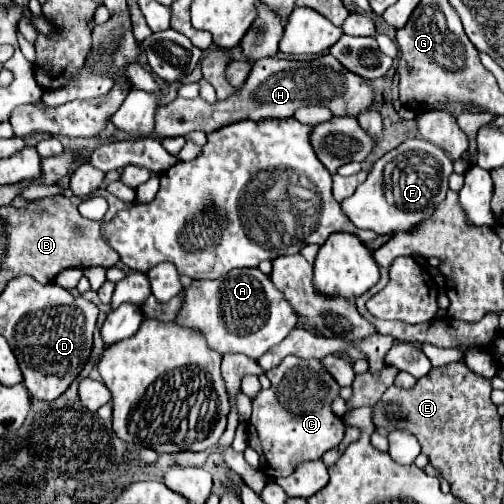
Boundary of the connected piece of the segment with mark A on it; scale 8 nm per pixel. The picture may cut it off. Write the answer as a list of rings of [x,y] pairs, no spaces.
[[[233,269],[229,275],[215,281],[195,281],[183,289],[185,303],[177,317],[177,323],[201,331],[207,337],[209,347],[223,353],[243,353],[251,359],[259,359],[273,345],[281,343],[299,317],[291,311],[289,303],[281,299],[281,293],[273,289],[273,283],[259,269]]]

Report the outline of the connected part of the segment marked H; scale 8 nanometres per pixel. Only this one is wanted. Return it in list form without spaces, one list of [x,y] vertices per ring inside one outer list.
[[[321,55],[313,61],[285,61],[275,57],[265,57],[253,63],[253,71],[249,73],[245,85],[233,95],[233,99],[219,101],[215,105],[205,103],[201,97],[197,99],[181,99],[157,107],[155,113],[155,137],[183,137],[191,131],[213,133],[225,125],[251,119],[287,119],[299,107],[307,105],[325,105],[333,115],[359,115],[373,103],[373,91],[359,75],[345,71],[333,55]]]

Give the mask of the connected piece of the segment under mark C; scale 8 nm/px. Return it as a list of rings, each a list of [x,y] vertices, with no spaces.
[[[289,355],[267,373],[267,379],[271,381],[271,387],[261,391],[253,401],[253,415],[249,419],[249,447],[255,449],[261,457],[261,471],[271,477],[287,477],[293,473],[293,469],[309,459],[319,459],[325,451],[337,447],[345,433],[345,423],[341,417],[337,417],[331,409],[333,399],[339,397],[339,385],[329,375],[329,371],[321,365],[319,359],[301,359],[295,355]]]

